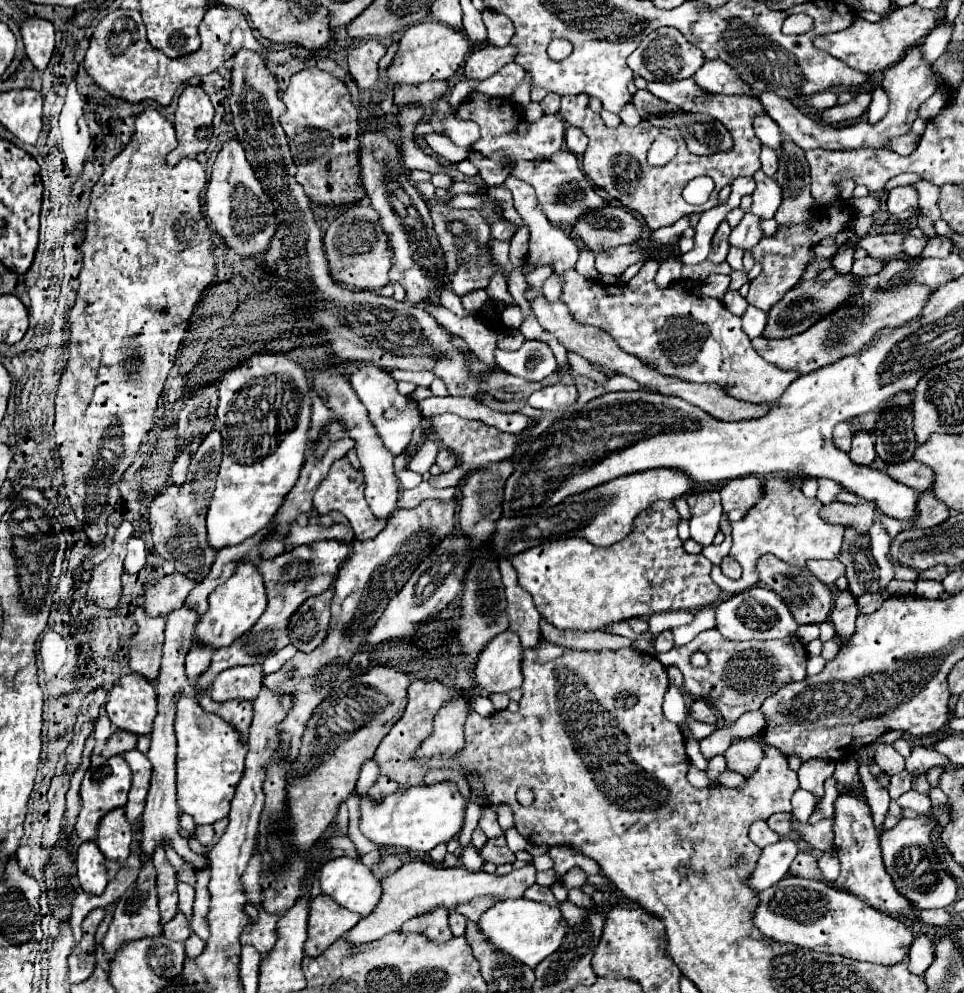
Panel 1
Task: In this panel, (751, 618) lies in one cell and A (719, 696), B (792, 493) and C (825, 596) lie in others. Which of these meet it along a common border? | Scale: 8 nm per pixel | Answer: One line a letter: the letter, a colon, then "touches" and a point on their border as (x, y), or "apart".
A: touches (751, 639)
B: touches (735, 593)
C: touches (782, 601)

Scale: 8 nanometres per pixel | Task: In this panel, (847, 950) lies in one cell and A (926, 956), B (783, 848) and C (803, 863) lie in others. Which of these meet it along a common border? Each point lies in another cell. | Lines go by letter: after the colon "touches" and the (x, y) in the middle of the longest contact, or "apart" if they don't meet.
A: touches (911, 945)
B: touches (773, 884)
C: touches (808, 878)

